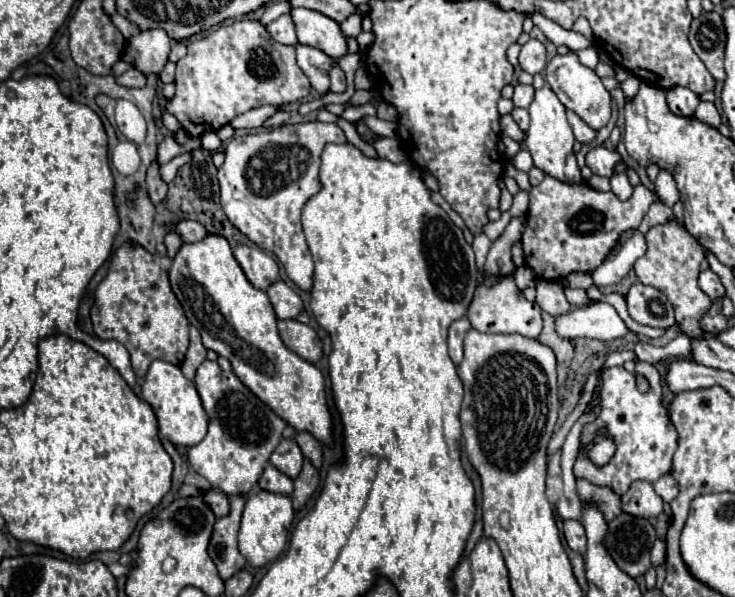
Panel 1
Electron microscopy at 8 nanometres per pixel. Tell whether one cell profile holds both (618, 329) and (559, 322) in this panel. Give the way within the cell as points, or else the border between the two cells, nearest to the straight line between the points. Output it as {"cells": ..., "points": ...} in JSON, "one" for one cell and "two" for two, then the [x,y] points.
{"cells":"one","points":[[588,328]]}

